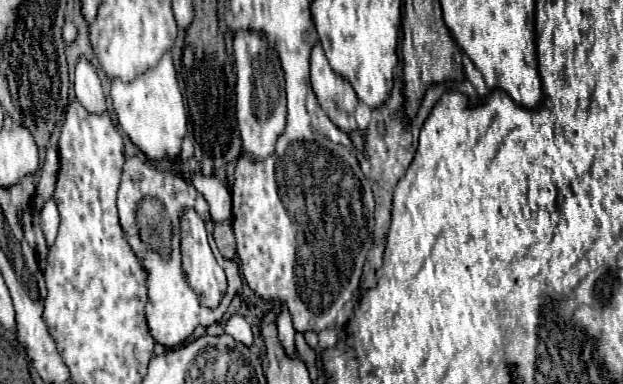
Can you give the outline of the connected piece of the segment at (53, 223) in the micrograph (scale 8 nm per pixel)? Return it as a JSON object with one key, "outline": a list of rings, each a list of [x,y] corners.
{"outline":[[[48,199],[40,211],[40,225],[42,225],[48,245],[54,245],[54,239],[58,233],[58,223],[60,223],[60,217],[58,217],[58,209],[54,205],[54,199]]]}

